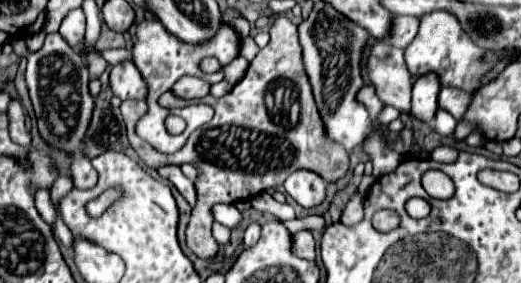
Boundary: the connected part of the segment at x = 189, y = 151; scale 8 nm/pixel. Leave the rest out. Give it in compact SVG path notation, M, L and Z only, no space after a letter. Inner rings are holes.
M279 16L277 22L271 28L271 40L269 44L257 54L257 58L251 62L245 78L233 86L233 90L223 96L223 98L213 98L205 96L201 102L209 104L215 110L215 116L209 124L203 128L195 130L187 144L175 152L175 154L162 154L150 146L135 134L135 124L137 120L145 114L145 100L125 100L121 104L121 114L127 126L127 138L133 150L145 160L149 168L159 168L165 164L195 164L197 166L197 180L195 180L195 190L197 190L197 204L191 216L191 222L187 226L187 246L203 260L213 260L219 252L217 240L211 236L211 208L215 204L233 204L235 200L247 200L257 196L259 192L267 188L277 188L281 186L289 174L297 170L311 170L319 174L325 182L337 182L349 172L349 154L347 150L339 144L327 138L325 124L319 116L319 110L313 100L311 84L303 66L303 52L301 44L297 40L297 26L291 24L285 16Z

